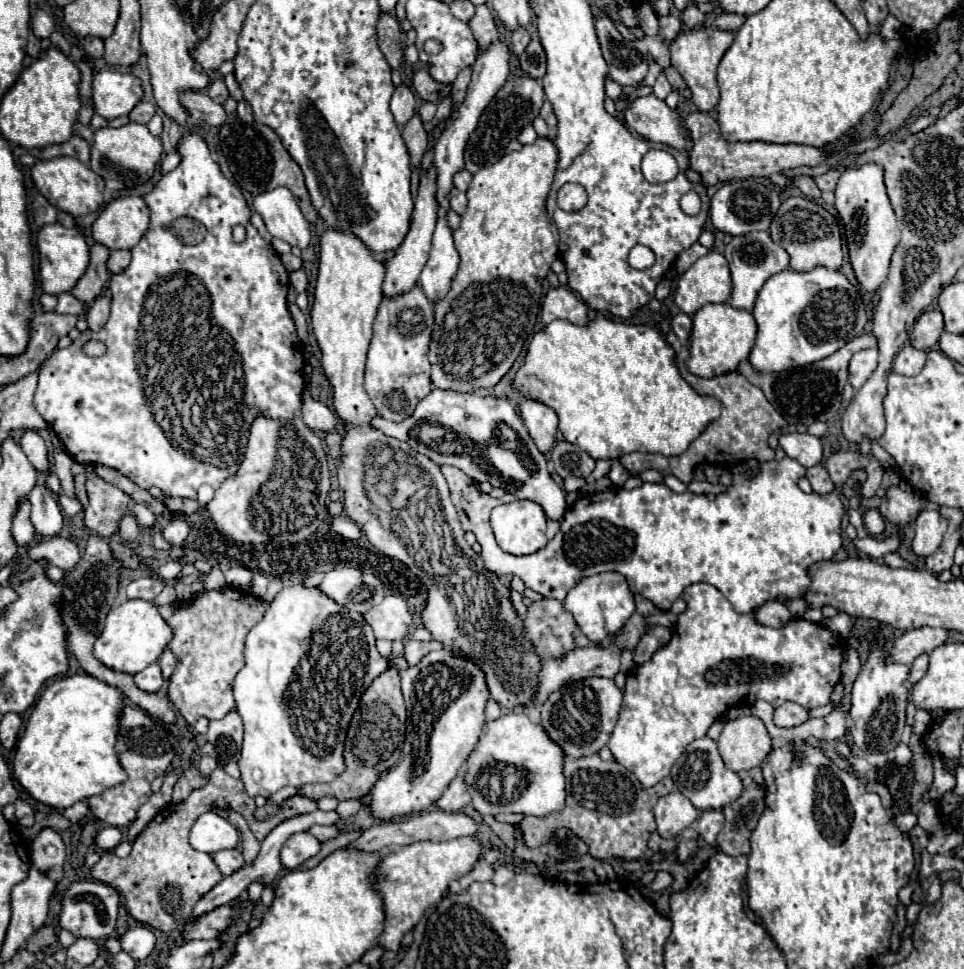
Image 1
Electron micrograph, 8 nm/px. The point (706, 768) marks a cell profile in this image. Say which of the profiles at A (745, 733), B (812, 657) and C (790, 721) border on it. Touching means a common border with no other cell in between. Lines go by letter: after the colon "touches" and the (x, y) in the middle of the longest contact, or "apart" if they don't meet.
A: touches (722, 759)
B: touches (682, 753)
C: apart

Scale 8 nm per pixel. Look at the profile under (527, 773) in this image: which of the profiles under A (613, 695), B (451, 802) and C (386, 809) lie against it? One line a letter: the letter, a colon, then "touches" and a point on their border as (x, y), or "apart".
A: touches (552, 739)
B: touches (469, 788)
C: touches (475, 747)

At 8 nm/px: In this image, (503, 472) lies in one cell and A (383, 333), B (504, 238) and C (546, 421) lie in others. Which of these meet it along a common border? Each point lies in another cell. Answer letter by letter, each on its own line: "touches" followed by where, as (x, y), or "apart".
A: touches (407, 417)
B: touches (453, 390)
C: touches (529, 434)

